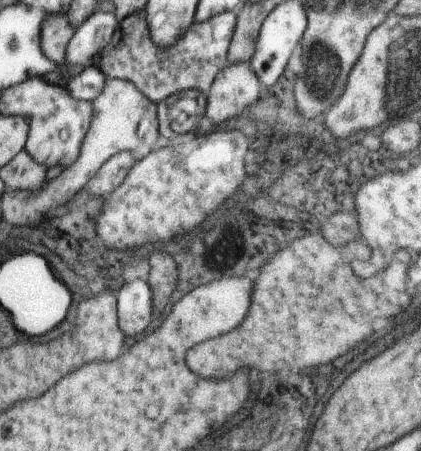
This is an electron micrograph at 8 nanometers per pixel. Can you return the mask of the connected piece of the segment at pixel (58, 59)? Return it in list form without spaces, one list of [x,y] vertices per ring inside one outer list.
[[[52,14],[42,29],[43,54],[56,66],[68,64],[68,48],[77,29],[68,14]]]

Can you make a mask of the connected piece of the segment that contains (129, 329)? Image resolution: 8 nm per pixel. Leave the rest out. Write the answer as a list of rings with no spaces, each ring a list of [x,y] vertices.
[[[136,278],[133,282],[125,283],[118,294],[119,326],[130,338],[138,336],[152,320],[154,294],[150,294],[150,284]]]

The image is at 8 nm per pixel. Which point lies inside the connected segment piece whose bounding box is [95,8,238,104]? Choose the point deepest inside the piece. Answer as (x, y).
(199, 57)

